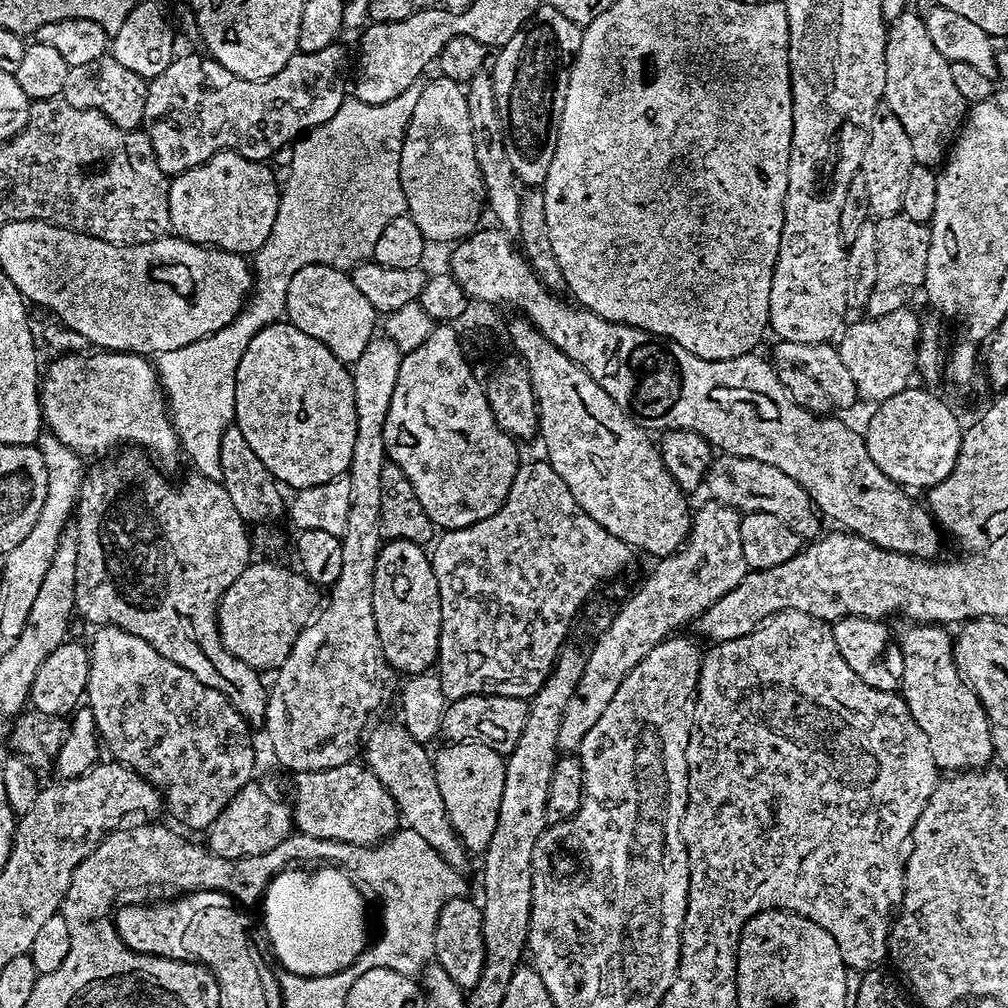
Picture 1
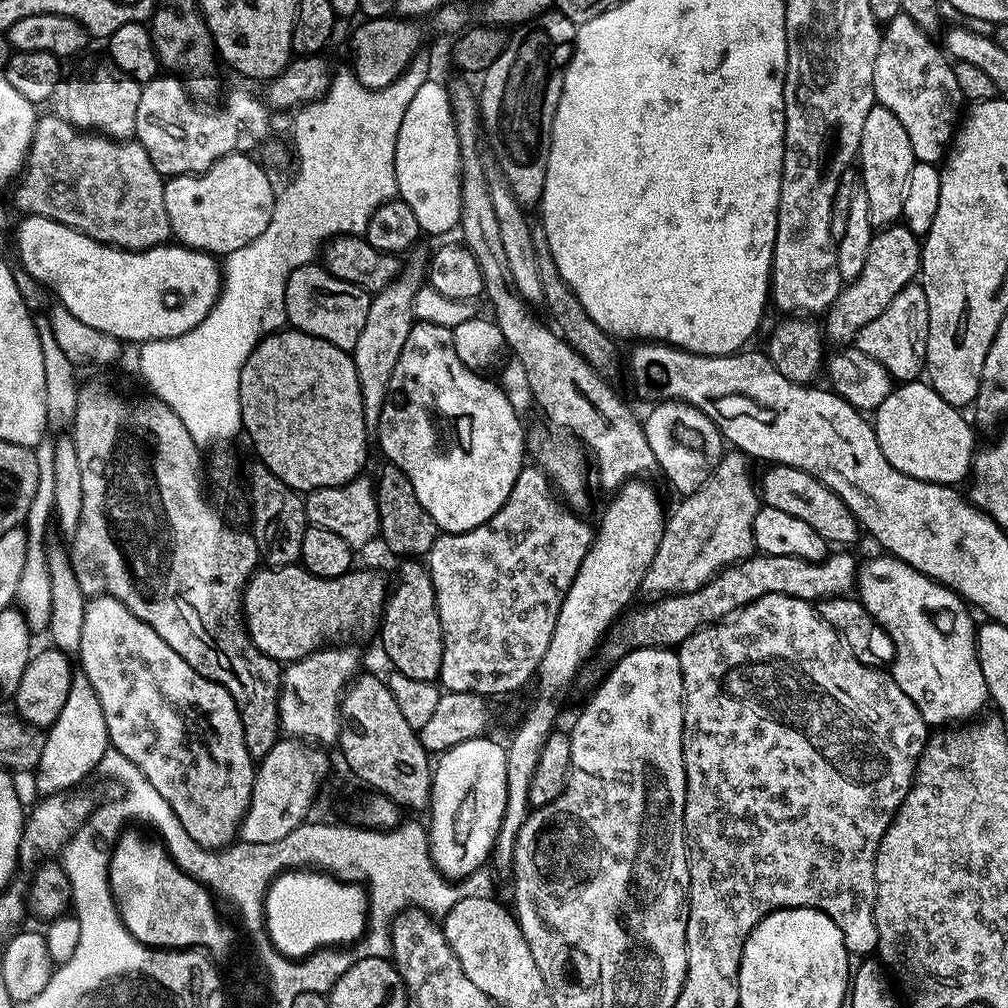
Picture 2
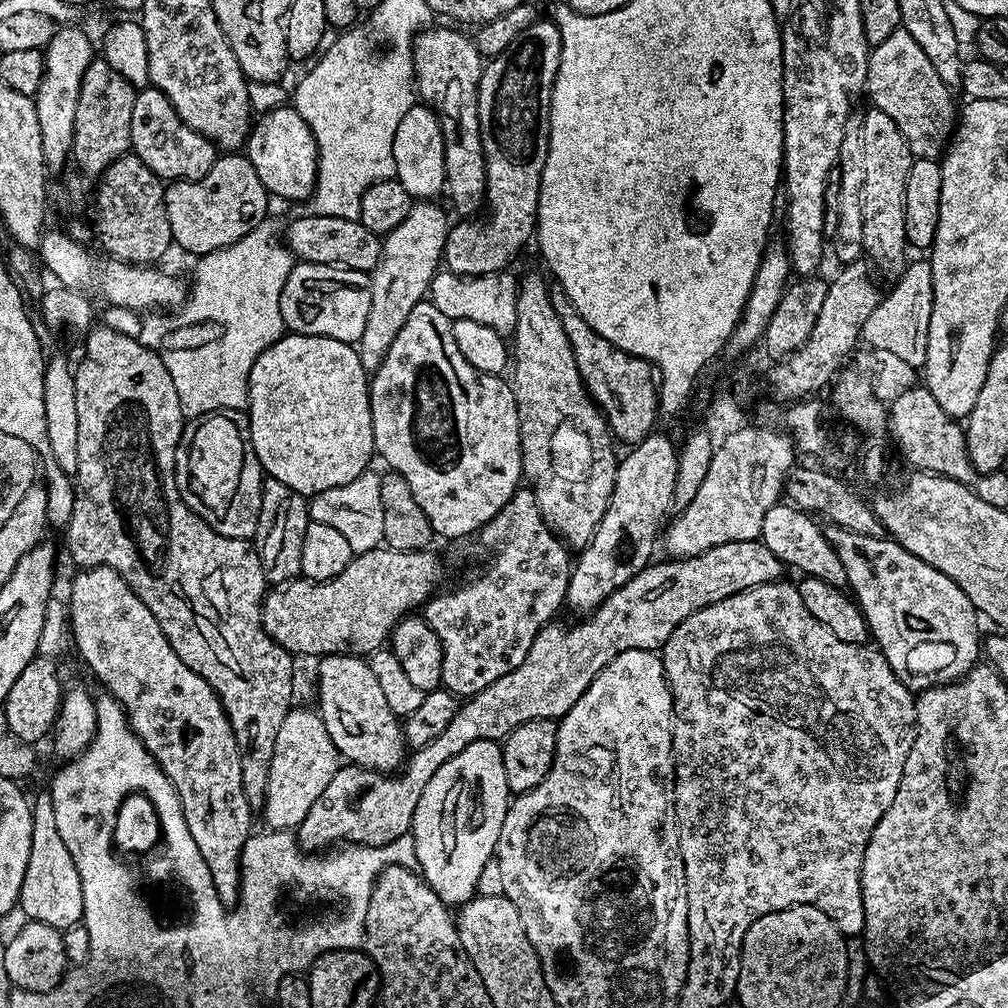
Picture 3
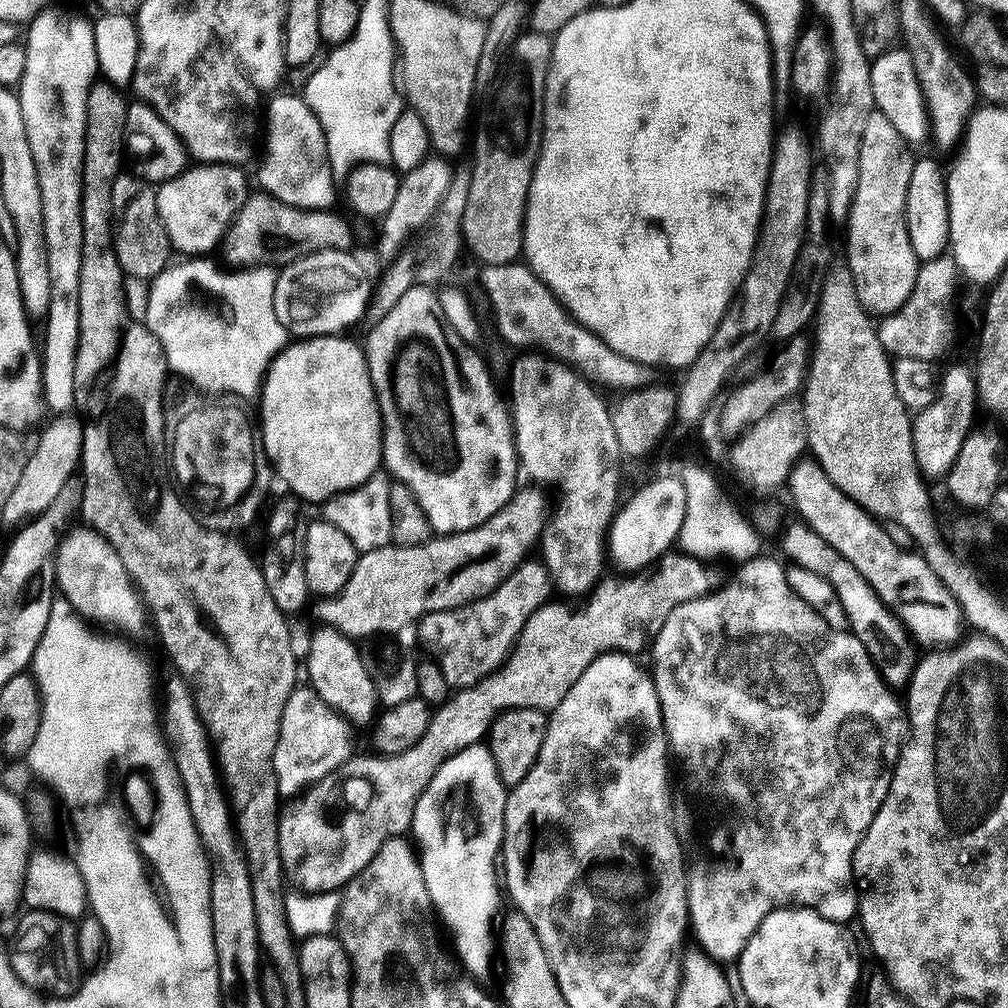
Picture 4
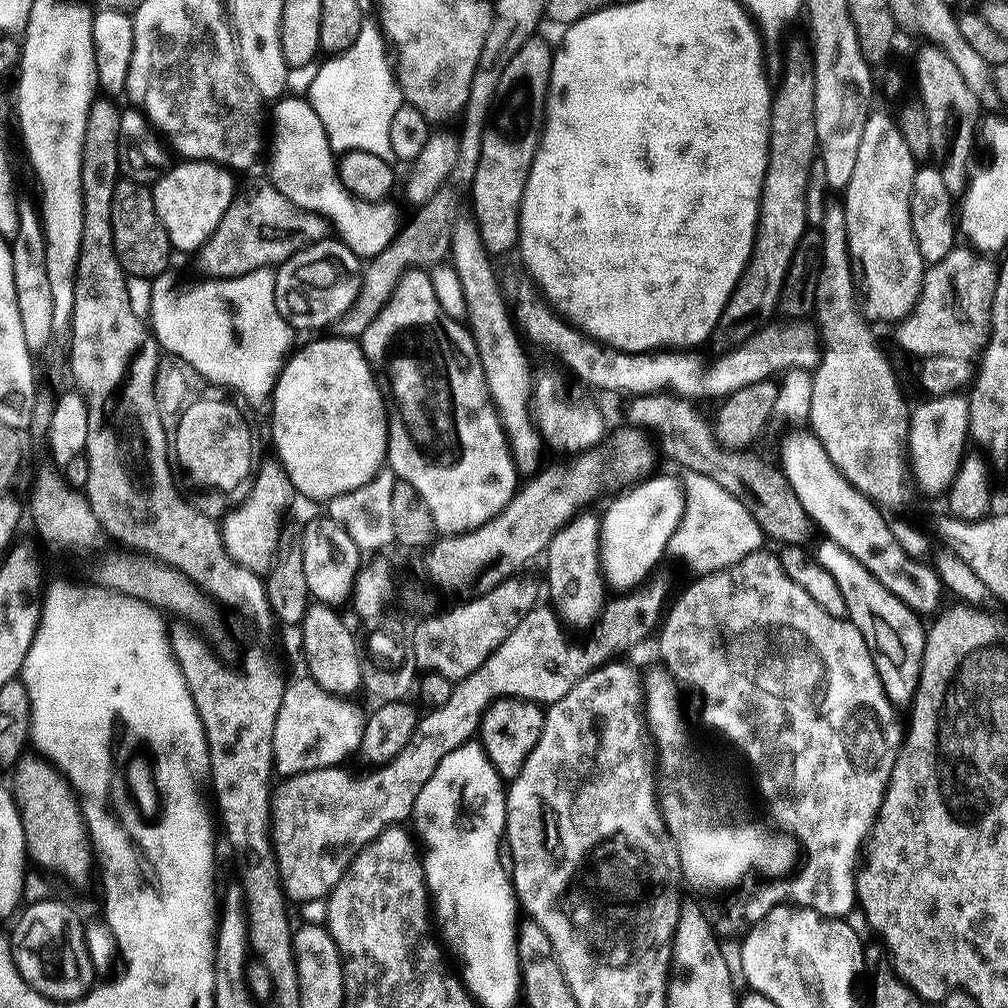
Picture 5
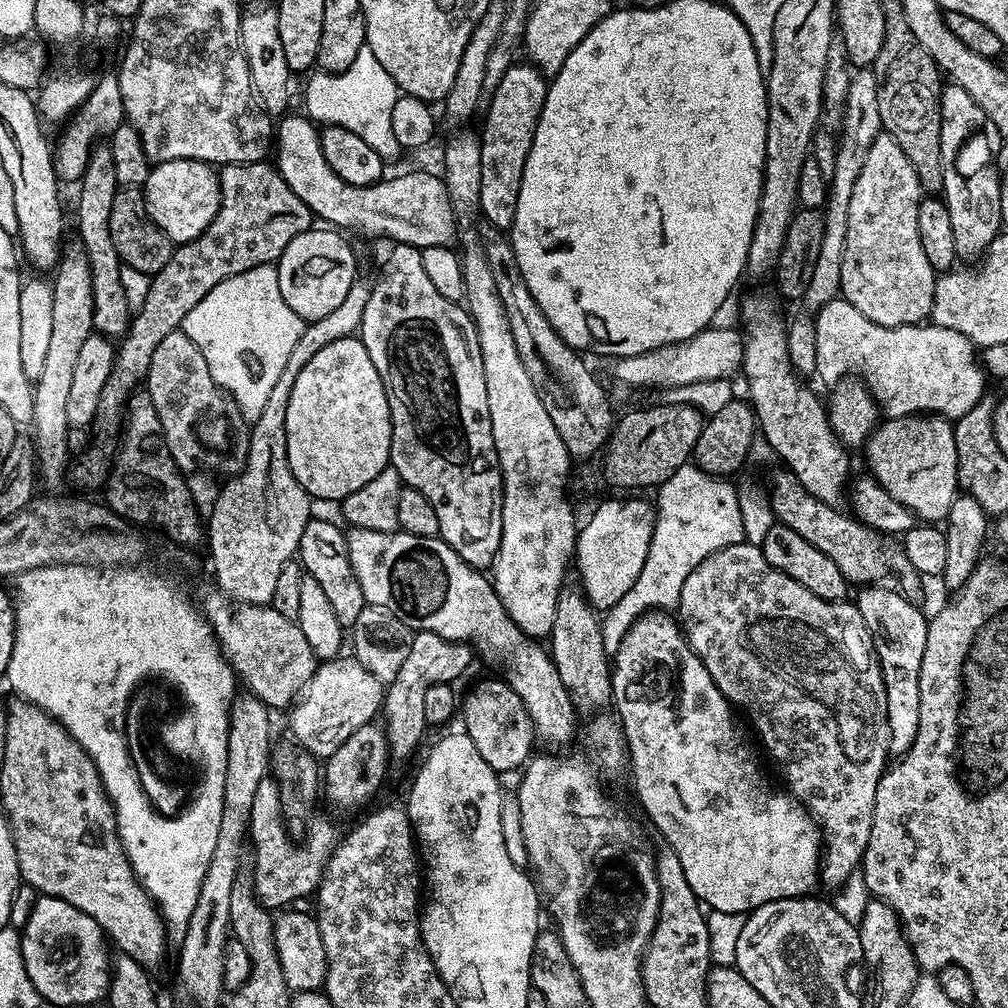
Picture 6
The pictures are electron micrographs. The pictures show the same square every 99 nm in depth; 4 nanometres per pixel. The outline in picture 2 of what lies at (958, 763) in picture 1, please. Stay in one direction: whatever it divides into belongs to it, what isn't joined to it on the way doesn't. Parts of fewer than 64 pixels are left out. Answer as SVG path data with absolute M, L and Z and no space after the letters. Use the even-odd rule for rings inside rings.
M887 554L879 555L859 565L855 587L858 592L860 588L858 599L864 609L880 623L886 634L890 634L890 642L894 642L896 659L890 665L893 682L900 687L902 694L906 694L906 698L910 698L910 702L914 702L914 706L918 706L918 714L922 714L929 726L956 726L979 717L990 697L986 678L982 678L982 668L976 657L977 625L972 624L973 613L969 605L951 588L922 575L906 562Z

